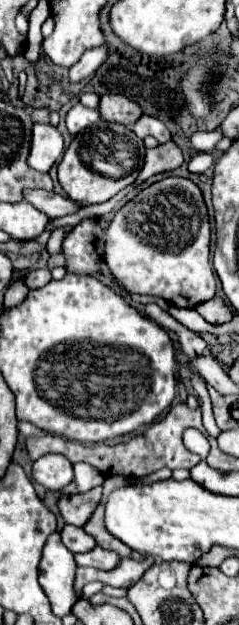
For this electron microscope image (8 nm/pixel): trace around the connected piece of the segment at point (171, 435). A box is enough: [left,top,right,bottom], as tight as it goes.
[25,403,207,477]

